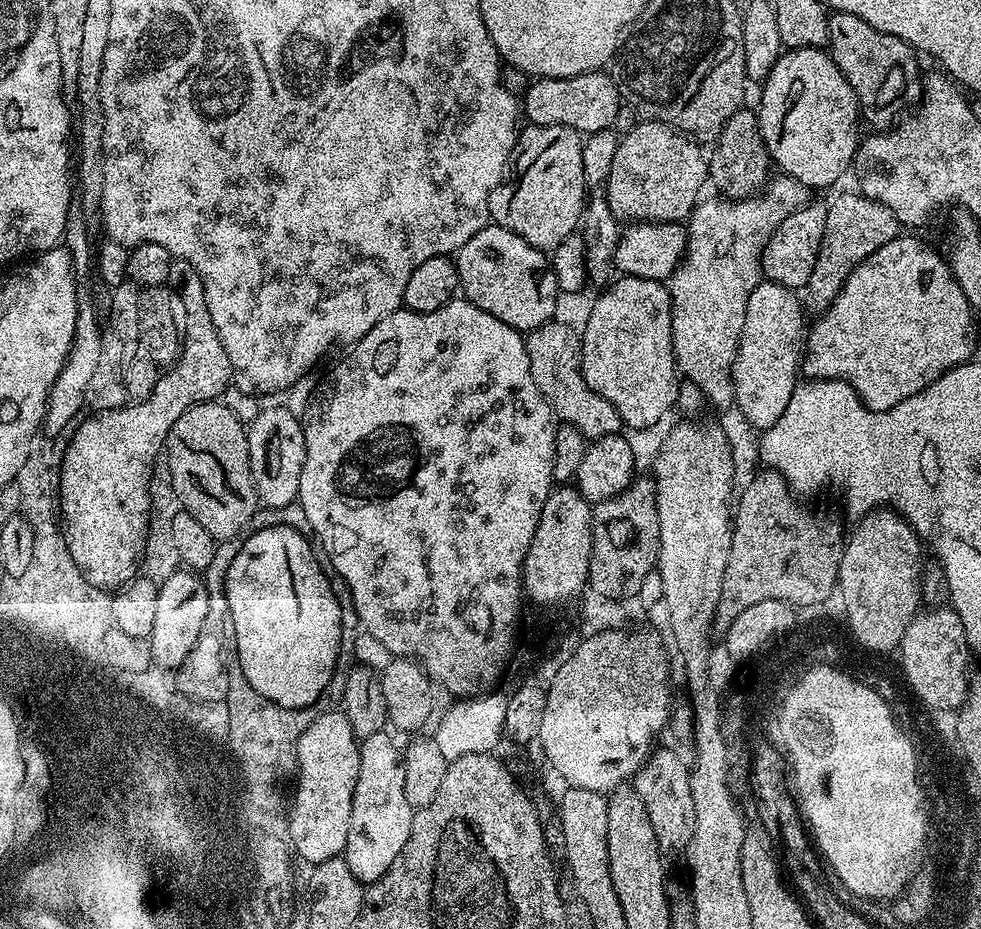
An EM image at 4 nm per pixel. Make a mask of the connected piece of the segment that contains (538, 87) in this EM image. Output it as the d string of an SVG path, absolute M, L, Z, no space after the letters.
M607 71L587 72L570 78L536 78L529 83L522 97L522 116L529 125L566 126L581 134L601 132L615 125L616 115L622 109L620 91L616 89L616 81Z

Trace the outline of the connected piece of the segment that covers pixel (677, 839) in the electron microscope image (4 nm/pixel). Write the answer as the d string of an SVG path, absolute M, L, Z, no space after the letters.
M660 748L649 755L634 777L634 790L638 798L642 798L646 814L650 814L650 826L654 826L654 834L661 849L687 849L695 834L694 801L690 792L689 771L689 765L680 761L678 753L671 752L668 748Z

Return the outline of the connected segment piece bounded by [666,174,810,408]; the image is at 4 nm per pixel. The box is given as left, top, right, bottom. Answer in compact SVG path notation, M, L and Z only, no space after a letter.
M792 176L777 177L769 179L759 194L742 200L701 199L686 221L688 243L684 258L666 281L672 299L672 341L677 369L684 378L701 387L712 406L729 407L734 400L732 360L746 322L746 302L750 302L754 286L762 279L760 259L766 242L770 242L770 234L790 214L810 203L810 189L805 184Z

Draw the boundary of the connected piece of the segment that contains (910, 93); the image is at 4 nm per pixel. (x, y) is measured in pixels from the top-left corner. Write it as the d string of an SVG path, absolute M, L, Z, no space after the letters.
M832 12L828 18L827 47L832 61L838 70L842 70L846 82L850 82L854 90L856 100L860 103L861 117L867 123L869 120L873 129L887 130L893 127L901 113L917 103L922 92L922 71L916 65L918 56L911 44L894 34L874 30L870 22L862 22L862 18L854 14Z

